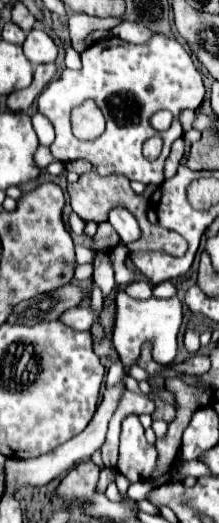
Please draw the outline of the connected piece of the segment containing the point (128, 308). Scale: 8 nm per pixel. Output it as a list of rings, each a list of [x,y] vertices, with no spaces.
[[[119,292],[115,298],[117,304],[117,322],[113,328],[113,346],[119,352],[119,358],[125,366],[125,370],[135,364],[141,348],[145,342],[153,344],[153,360],[167,366],[177,356],[177,334],[183,322],[181,312],[181,300],[177,296],[159,300],[159,298],[147,298],[147,300],[133,300],[125,292]]]

